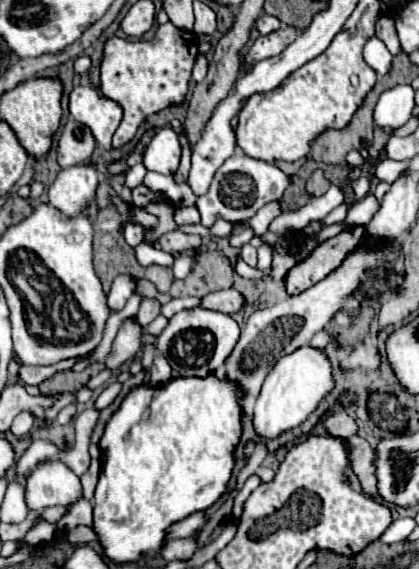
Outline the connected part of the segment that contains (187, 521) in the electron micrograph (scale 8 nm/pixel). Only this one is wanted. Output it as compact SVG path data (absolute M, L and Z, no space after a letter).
M193 513L173 525L169 525L169 529L165 531L165 539L181 539L181 537L191 537L195 533L199 533L203 529L203 525L207 523L205 513Z

